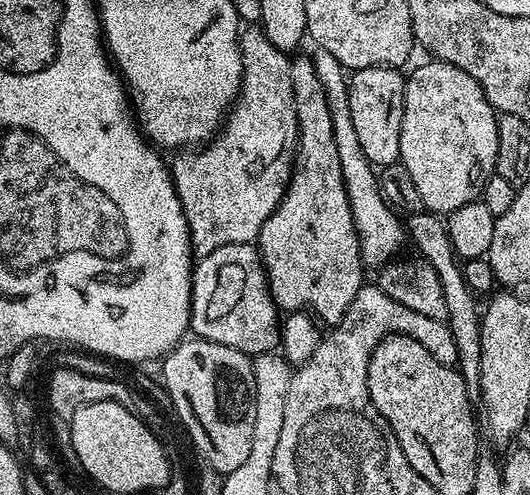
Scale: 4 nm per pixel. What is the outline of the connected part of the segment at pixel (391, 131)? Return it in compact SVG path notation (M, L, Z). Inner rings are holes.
M365 67L354 71L348 80L353 128L356 129L364 156L375 168L383 169L392 166L393 163L399 162L400 129L404 117L404 93L406 92L406 80L403 72L393 67Z

